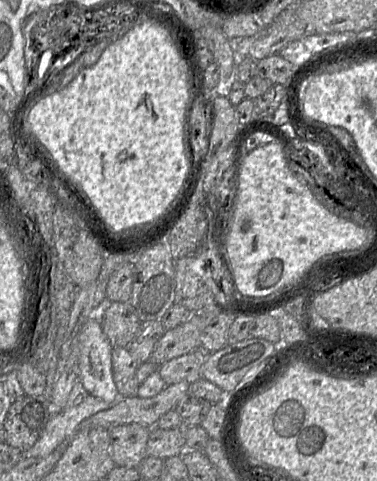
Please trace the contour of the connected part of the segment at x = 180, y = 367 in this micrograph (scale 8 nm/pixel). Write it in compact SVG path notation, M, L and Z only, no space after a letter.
M194 350L188 354L173 358L158 367L158 373L166 385L181 381L193 382L200 376L200 370L207 354L203 350Z

